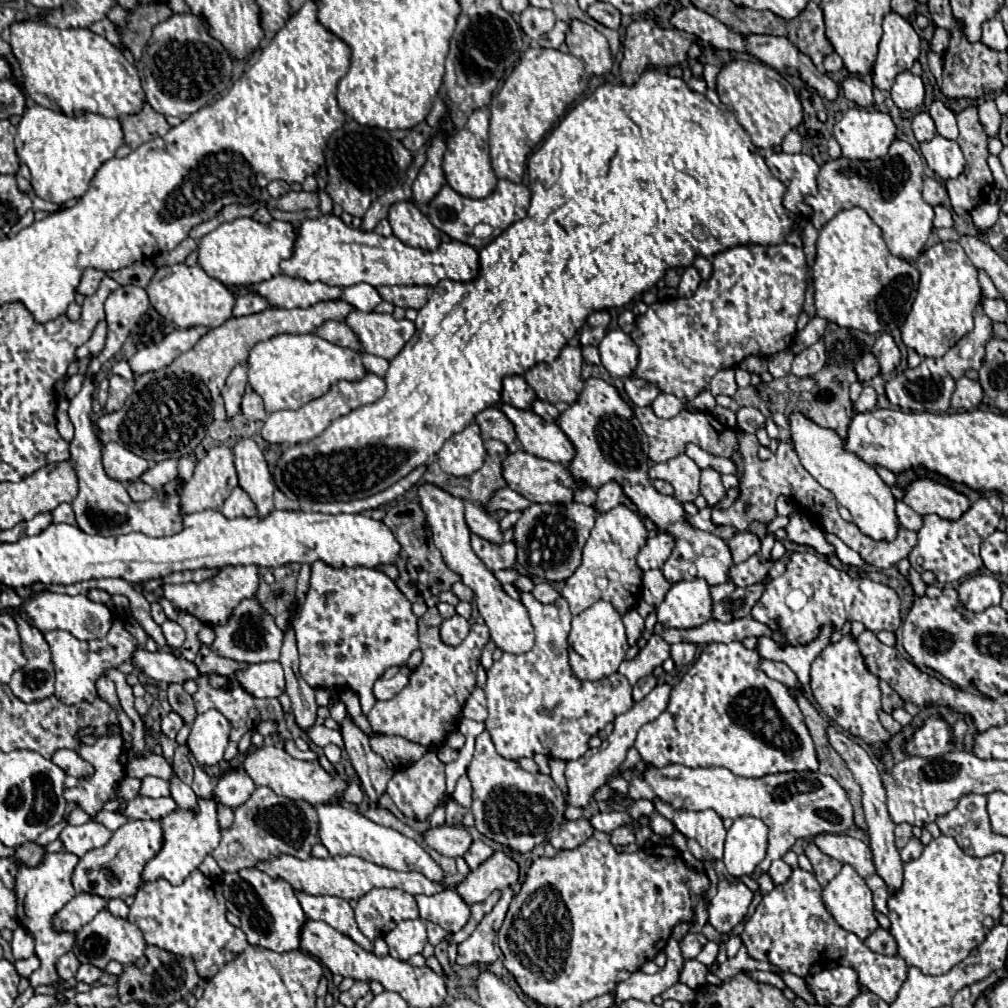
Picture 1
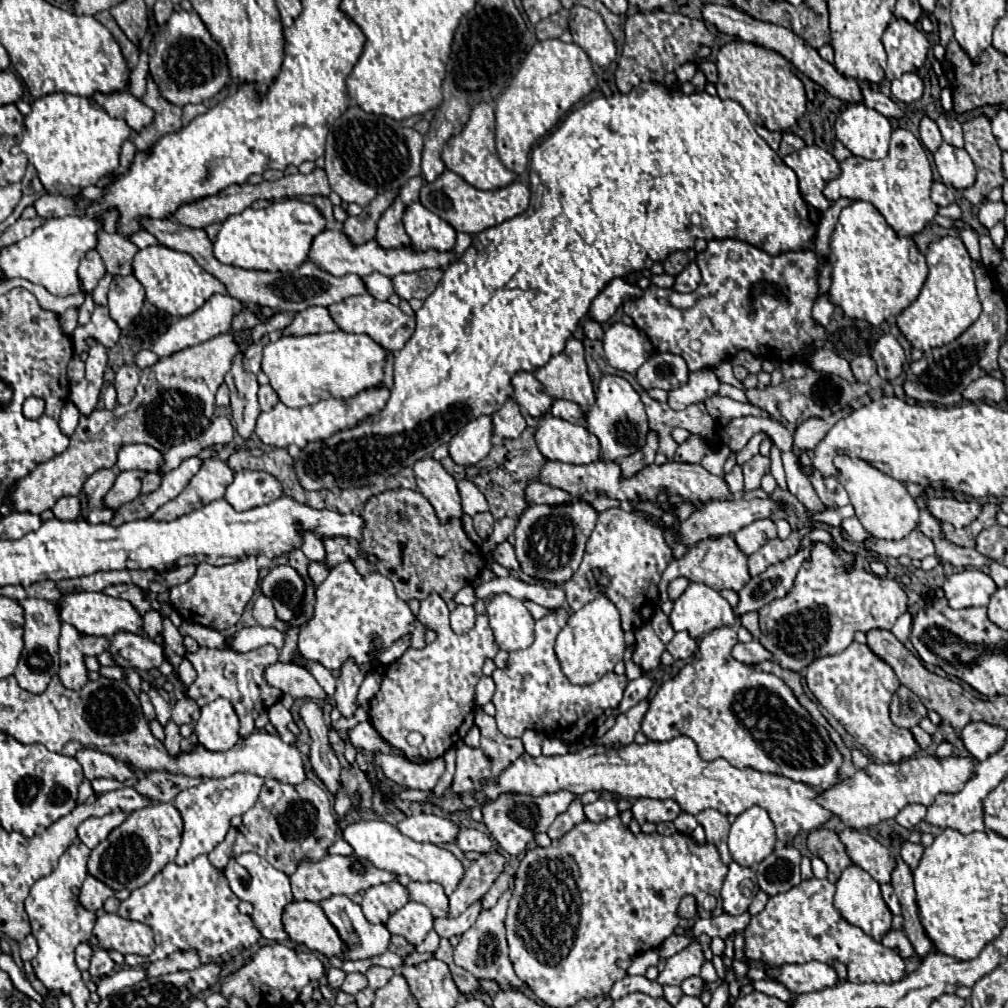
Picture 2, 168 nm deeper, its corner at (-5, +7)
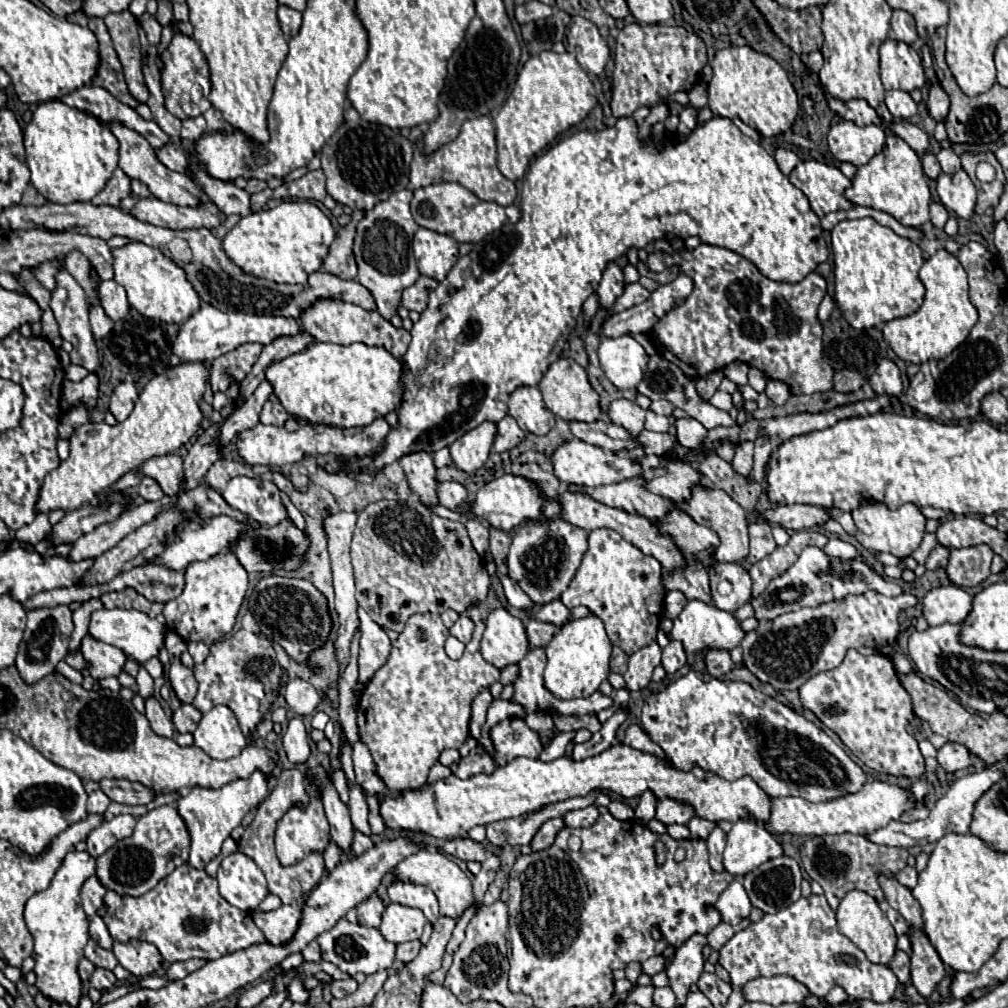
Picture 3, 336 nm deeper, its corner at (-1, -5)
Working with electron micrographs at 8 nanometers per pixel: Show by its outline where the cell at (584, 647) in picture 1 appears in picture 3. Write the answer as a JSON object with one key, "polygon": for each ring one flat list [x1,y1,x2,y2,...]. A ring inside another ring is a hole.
{"polygon":[[587,615,583,619,569,621,547,645,547,667,545,667,545,687,557,699,589,697,599,689,599,685,609,677,611,643,599,617]]}

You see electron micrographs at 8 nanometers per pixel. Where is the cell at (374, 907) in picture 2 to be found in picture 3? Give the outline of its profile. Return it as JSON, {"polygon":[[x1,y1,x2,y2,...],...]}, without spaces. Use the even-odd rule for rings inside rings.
{"polygon":[[375,895,375,897,369,897,365,899,363,903,357,905,357,915,359,915,359,923,365,925,365,927,379,927,381,925,381,915,385,911,385,905,383,901]]}

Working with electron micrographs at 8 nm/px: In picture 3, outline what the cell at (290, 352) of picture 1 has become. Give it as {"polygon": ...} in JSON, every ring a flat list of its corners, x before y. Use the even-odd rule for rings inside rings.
{"polygon":[[313,343,301,353,289,355,277,363,271,363,265,371,267,381,273,385,273,393,285,407,289,415,301,417,311,423,325,423,335,427,361,427,369,425,373,419,383,417,401,403,401,363,387,353,383,347,367,347,365,343,353,345,333,345,333,343]]}

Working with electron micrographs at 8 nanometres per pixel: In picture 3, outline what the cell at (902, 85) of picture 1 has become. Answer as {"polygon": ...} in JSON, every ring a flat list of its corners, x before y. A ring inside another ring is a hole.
{"polygon":[[899,89,887,91,885,105,891,111,891,115,897,119,909,119,917,113,917,103,911,99,911,95,907,91,899,91]]}

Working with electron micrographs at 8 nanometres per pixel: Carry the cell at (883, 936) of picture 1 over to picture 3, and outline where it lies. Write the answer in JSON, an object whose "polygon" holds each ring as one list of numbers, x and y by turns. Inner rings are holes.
{"polygon":[[895,951,895,957,891,959,889,967,899,981,909,981,909,955,905,951]]}

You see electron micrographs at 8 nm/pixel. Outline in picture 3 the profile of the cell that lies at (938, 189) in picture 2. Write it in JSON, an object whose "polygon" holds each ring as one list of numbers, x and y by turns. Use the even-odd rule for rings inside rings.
{"polygon":[[931,203,931,223,935,227,943,227,949,219,949,211,941,203]]}

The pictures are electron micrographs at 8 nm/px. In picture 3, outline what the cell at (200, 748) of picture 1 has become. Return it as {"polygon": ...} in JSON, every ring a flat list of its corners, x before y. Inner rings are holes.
{"polygon":[[217,705,209,713,205,713,193,737,195,745,213,759,237,757,249,743,241,733,233,711,225,705]]}

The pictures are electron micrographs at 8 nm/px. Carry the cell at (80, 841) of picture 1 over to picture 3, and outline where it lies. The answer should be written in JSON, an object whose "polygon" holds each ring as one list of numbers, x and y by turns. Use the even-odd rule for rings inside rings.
{"polygon":[[117,815,111,821,105,821,97,829,93,829,87,837,87,853,91,857,103,855,111,845,115,845,119,839,125,839,133,833,135,817,133,815]]}

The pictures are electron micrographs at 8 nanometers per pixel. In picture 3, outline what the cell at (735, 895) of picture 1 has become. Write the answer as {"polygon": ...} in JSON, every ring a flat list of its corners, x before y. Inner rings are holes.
{"polygon":[[733,879,729,887,719,895,719,901,715,903,721,917,729,925,737,925,741,919,749,917,753,905,745,893,745,887,739,879]]}

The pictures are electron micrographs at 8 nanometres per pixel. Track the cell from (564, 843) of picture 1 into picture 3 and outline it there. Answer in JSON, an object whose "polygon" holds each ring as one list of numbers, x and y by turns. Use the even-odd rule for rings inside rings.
{"polygon":[[561,817,545,821,545,823,541,825,541,829,537,831,537,835,533,837,531,849,533,849,533,851,543,851,543,849,551,847,553,841,555,841,555,837,557,837,557,833,559,833,563,827,565,827,565,823,563,823]]}

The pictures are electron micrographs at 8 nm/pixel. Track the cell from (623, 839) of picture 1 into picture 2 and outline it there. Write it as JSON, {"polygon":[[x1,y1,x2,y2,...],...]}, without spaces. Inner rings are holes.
{"polygon":[[637,799,635,805,631,807,633,817,637,819,637,823,661,823,661,821,673,821,679,813,681,807,677,807,677,803,673,799]]}

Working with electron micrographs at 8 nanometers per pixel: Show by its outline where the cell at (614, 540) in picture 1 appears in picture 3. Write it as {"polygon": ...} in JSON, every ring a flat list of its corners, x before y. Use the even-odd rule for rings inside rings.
{"polygon":[[595,529,589,533,589,549,583,555,581,567,577,569,567,591,561,595,561,601,569,609,579,607,579,605,589,607,589,611,605,623,605,631,607,631,611,643,621,647,627,655,631,655,631,653,639,651,641,647,655,641,659,621,661,621,663,599,665,599,665,587,661,583,661,563,657,559,653,559,651,555,643,555,629,541,621,539,621,535,617,535,617,531,609,531,609,529]]}

